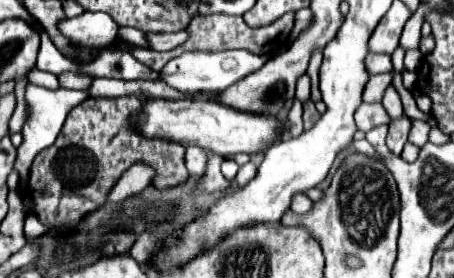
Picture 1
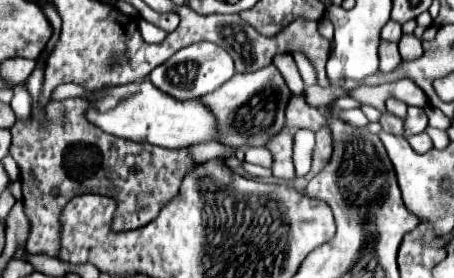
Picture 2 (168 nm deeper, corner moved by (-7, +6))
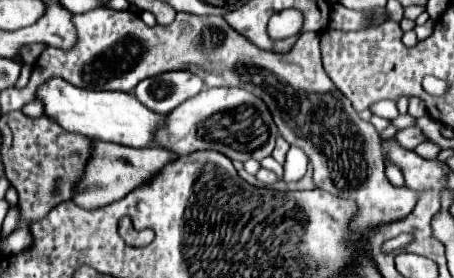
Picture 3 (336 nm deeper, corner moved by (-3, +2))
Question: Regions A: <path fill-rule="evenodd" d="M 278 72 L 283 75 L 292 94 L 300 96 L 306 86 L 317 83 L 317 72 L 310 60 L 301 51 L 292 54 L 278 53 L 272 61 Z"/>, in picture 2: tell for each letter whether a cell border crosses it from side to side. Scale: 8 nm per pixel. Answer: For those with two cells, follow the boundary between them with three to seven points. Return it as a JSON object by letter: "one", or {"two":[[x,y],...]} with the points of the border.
{"A":{"two":[[291,54],[298,70],[305,86]]}}

